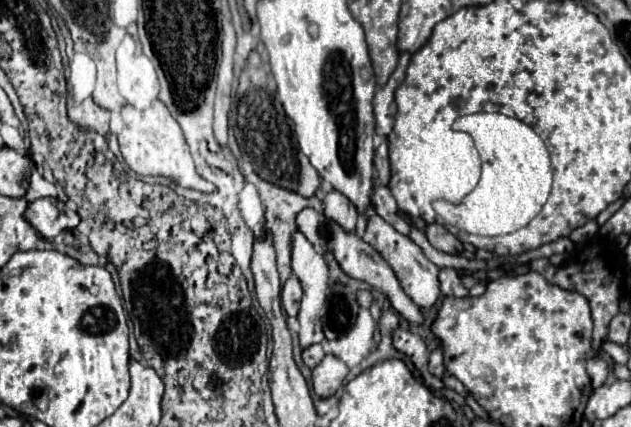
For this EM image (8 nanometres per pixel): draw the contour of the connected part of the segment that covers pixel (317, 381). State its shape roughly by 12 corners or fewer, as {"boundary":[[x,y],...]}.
{"boundary":[[334,355],[312,369],[318,397],[332,397],[348,375]]}

